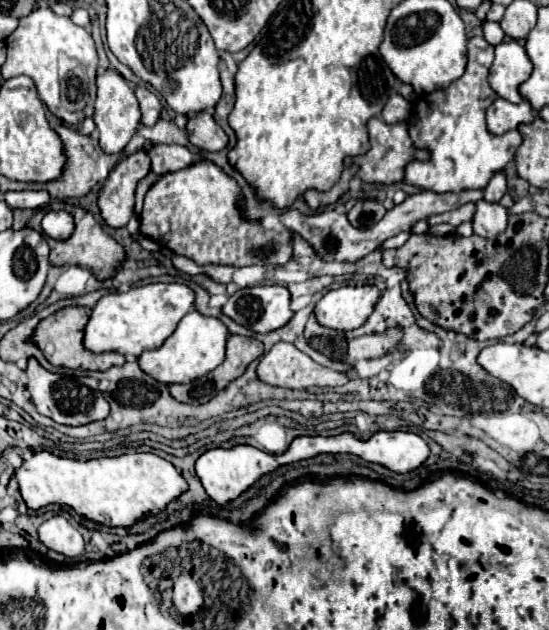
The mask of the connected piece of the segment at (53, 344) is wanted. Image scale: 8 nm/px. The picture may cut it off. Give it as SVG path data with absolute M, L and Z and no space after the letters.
M68 306L68 308L62 308L58 312L54 312L52 316L44 318L34 334L30 336L30 342L36 344L44 358L52 364L52 366L62 366L62 368L78 368L78 370L96 370L96 372L104 372L112 366L122 366L124 364L124 356L118 356L116 352L106 352L106 354L92 354L92 352L86 352L82 348L82 328L86 326L86 320L88 320L88 314L86 314L86 308L80 308L80 306Z

